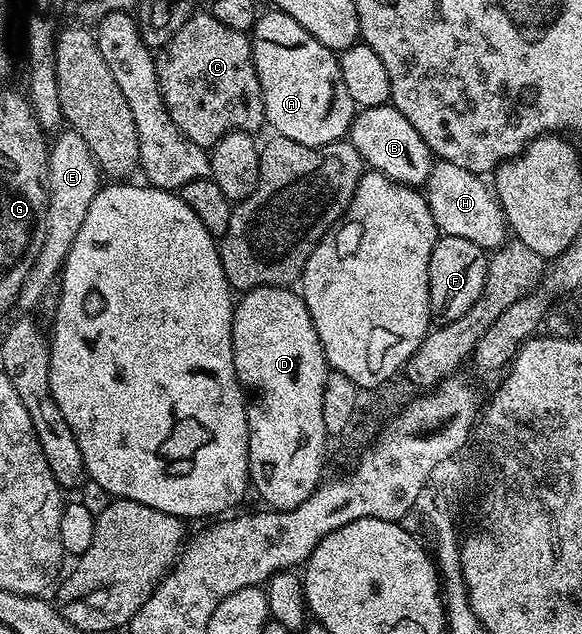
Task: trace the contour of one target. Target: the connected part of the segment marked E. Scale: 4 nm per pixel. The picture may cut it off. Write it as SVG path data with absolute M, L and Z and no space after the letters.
M63 128L50 143L47 156L47 211L45 212L45 240L41 244L41 252L37 252L37 260L33 268L29 268L29 276L25 276L25 284L19 293L17 303L20 311L34 311L45 296L45 288L60 277L63 262L73 248L73 240L77 240L77 232L81 224L85 224L85 216L89 216L89 204L93 204L93 196L101 189L101 171L95 162L93 152L89 152L89 144L81 140L76 130Z

